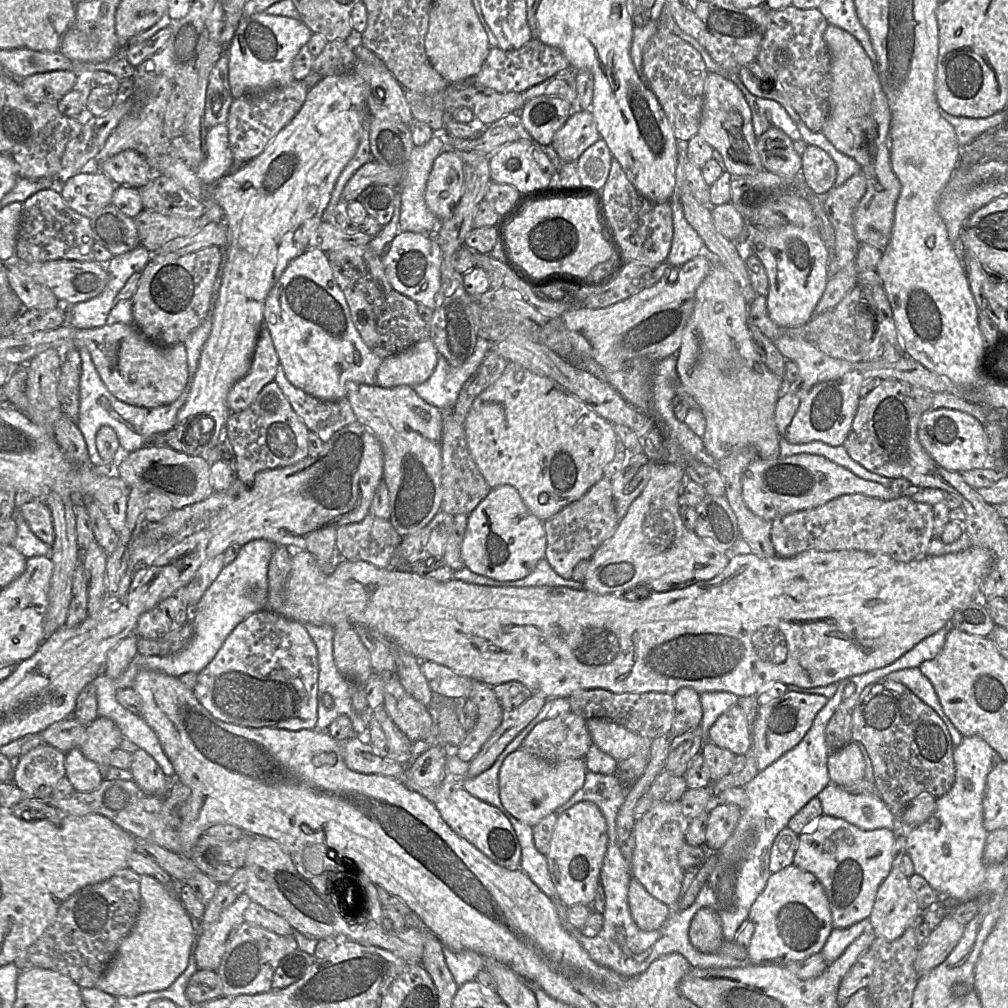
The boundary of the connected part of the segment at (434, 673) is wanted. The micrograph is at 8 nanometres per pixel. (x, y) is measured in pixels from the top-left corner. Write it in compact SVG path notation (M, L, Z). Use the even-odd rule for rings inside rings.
M434 661L420 662L420 669L426 677L431 691L449 698L468 698L473 680L453 672Z

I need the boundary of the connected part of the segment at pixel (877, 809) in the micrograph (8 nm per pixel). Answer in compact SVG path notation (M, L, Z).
M829 783L817 797L827 816L842 818L862 830L894 829L896 816L878 794L851 794Z

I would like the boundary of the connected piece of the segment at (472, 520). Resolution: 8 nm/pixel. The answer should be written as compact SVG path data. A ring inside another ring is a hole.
M506 484L491 489L468 515L467 529L461 545L465 567L498 581L526 577L538 561L545 558L547 537L544 527L544 522L529 511L515 487Z

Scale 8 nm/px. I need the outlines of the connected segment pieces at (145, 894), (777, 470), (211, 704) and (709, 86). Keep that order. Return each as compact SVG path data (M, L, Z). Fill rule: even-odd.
M140 876L141 909L131 932L121 941L118 950L106 971L98 979L96 988L114 997L134 997L146 992L168 988L185 971L189 962L190 949L195 938L192 917L181 900L167 890L156 878Z
M800 453L776 459L755 459L742 476L742 496L747 507L757 516L773 521L776 517L817 508L845 494L860 493L882 500L897 497L890 489L875 481L865 480L850 470L808 453Z
M271 610L258 611L241 621L226 638L213 660L197 675L196 685L192 689L195 697L216 719L225 723L248 728L271 727L291 731L312 730L317 723L317 687L319 675L317 647L302 623L288 619Z
M708 73L698 134L723 157L724 171L733 177L756 175L763 166L757 150L751 109L736 84L716 73Z

